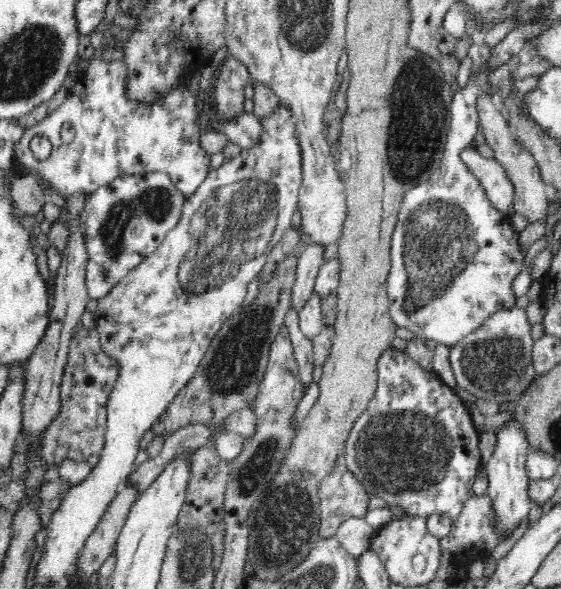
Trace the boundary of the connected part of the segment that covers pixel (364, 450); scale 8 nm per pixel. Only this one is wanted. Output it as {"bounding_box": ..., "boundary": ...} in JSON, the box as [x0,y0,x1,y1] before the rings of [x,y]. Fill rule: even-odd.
{"bounding_box":[343,346,482,521],"boundary":[[[393,346],[385,349],[379,357],[377,370],[376,394],[355,421],[346,440],[343,454],[346,467],[371,497],[383,498],[390,508],[397,506],[412,518],[447,514],[454,521],[461,514],[465,502],[474,495],[472,486],[482,466],[480,435],[467,406],[435,371],[419,366],[405,350]]]}

